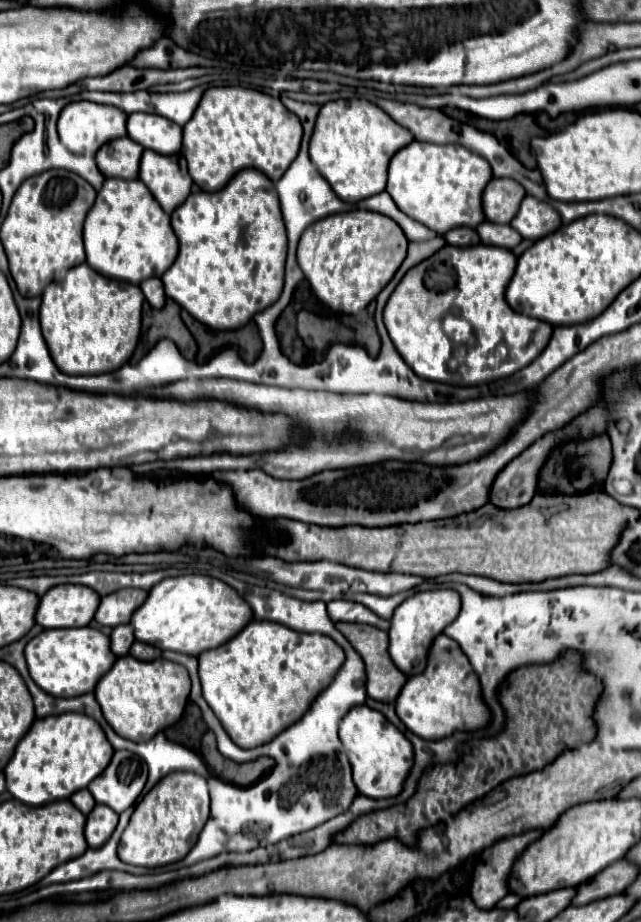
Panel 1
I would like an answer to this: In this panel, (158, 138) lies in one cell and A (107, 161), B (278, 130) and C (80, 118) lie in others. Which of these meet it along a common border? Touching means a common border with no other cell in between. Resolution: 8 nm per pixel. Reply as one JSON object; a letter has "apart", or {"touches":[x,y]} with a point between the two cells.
{"A":{"touches":[136,142]},"B":{"touches":[182,138]},"C":{"touches":[126,124]}}

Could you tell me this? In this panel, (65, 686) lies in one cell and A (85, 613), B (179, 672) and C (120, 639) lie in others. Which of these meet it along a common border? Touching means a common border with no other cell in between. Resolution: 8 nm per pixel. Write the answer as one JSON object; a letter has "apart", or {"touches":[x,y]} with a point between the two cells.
{"A":{"touches":[66,627]},"B":{"touches":[104,674]},"C":{"touches":[110,647]}}

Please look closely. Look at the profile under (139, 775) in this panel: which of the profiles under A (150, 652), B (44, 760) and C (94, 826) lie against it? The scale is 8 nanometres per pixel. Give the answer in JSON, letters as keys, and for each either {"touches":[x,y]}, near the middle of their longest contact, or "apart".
{"A":"apart","B":{"touches":[103,769]},"C":{"touches":[109,807]}}

